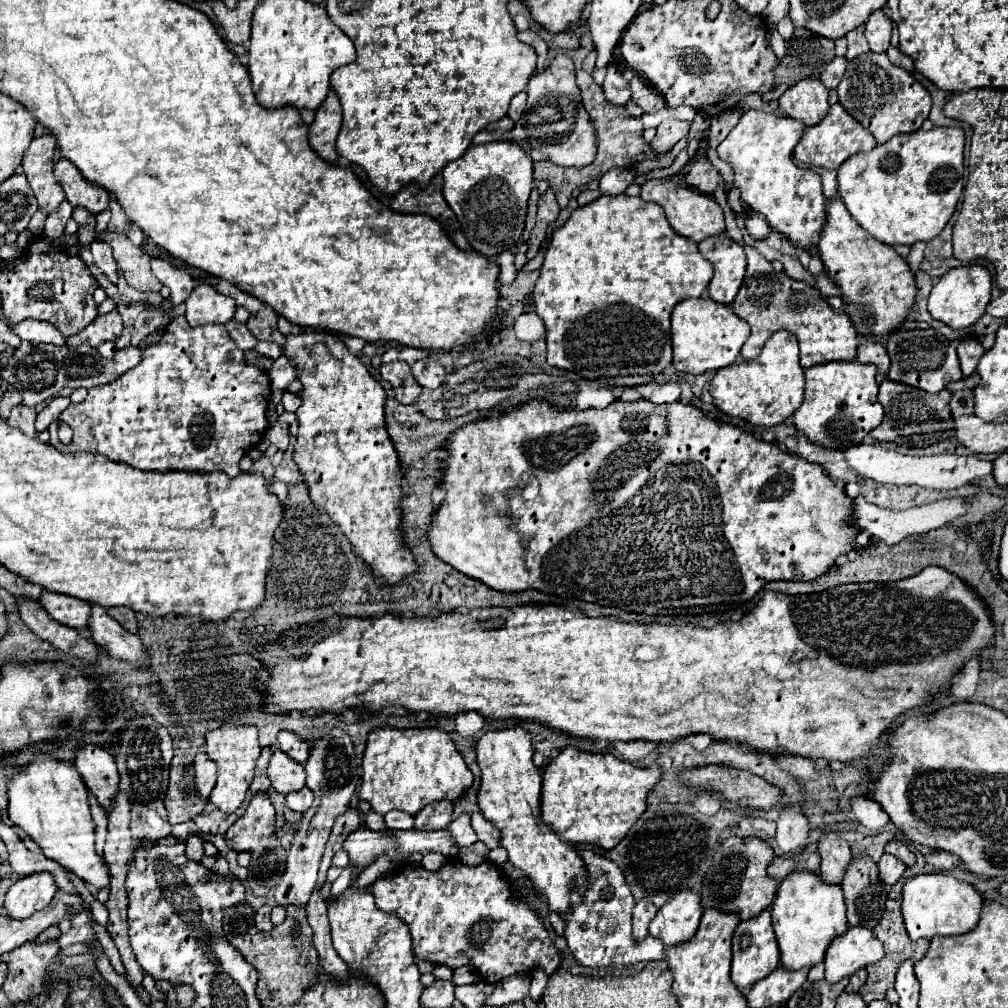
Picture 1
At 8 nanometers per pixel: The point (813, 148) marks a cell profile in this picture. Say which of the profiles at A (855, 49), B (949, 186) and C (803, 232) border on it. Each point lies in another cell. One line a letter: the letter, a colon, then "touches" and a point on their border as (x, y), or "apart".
A: apart
B: touches (855, 154)
C: touches (793, 151)

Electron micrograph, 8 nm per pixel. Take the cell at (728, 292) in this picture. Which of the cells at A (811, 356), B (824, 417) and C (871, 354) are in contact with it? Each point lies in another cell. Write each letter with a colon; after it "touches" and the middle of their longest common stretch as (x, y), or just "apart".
A: touches (744, 272)
B: apart
C: apart

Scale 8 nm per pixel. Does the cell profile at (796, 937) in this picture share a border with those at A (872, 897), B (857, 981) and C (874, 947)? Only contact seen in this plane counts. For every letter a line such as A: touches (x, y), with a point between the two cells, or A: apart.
A: touches (845, 905)
B: apart
C: touches (831, 942)

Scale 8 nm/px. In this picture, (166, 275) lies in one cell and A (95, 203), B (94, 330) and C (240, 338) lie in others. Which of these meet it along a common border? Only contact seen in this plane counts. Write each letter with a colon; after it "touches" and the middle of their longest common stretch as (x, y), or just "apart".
A: apart
B: apart
C: apart

